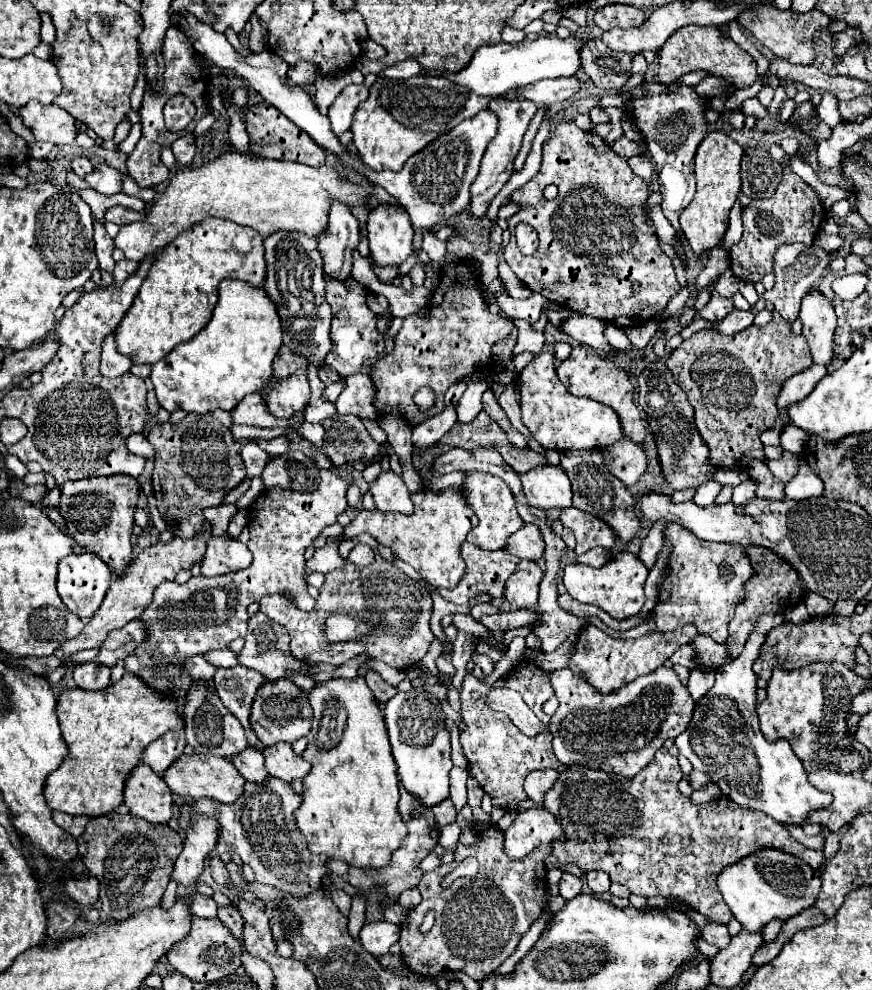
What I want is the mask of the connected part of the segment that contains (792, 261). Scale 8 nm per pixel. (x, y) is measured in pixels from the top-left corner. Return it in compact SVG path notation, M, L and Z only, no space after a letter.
M794 243L794 245L780 245L780 249L774 253L774 273L776 273L776 285L774 289L766 291L764 295L759 295L755 290L754 284L748 280L740 280L739 292L746 298L750 308L752 308L757 301L762 298L770 301L774 305L774 309L788 321L792 323L798 317L798 309L800 309L800 301L804 299L804 295L812 289L812 285L816 285L826 267L830 263L828 251L824 251L818 245L802 245L802 243Z

